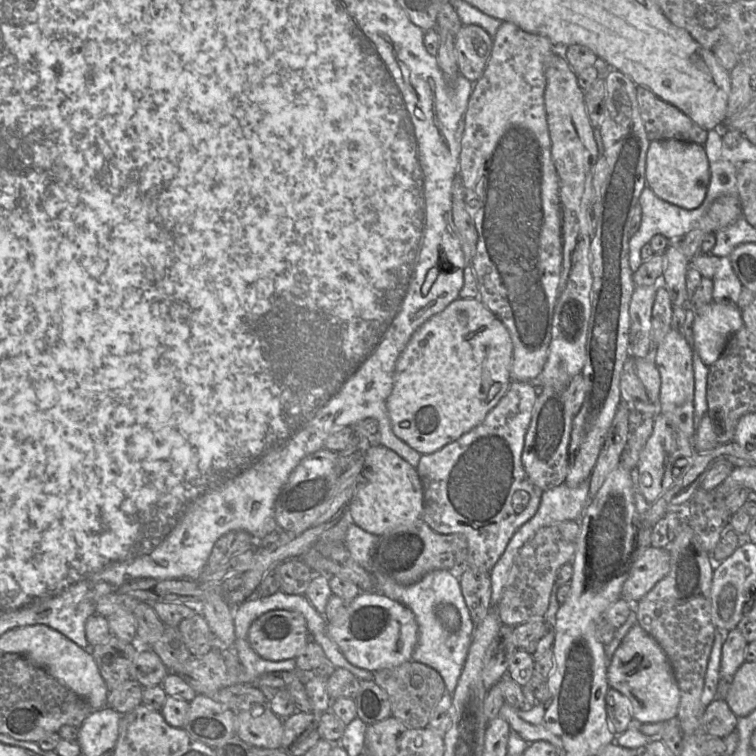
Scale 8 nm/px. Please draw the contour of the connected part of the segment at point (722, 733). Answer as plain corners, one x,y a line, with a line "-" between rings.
715,698
704,712
704,728
710,737
723,738
732,733
738,723
738,717
732,712
726,701

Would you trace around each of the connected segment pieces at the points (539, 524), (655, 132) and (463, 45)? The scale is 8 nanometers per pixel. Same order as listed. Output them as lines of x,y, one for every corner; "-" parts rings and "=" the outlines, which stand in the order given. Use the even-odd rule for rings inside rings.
587,479
577,487
569,487
566,483
562,483
552,489
543,491
541,504
536,514
518,529
507,545
504,553
491,570
491,608
498,606
509,570
519,550
533,538
539,529
566,520
577,520
580,524
580,518
583,516
586,506
590,501
589,489
590,479
=
636,86
636,99
648,140
679,140
704,145
705,129
647,87
=
463,25
454,39
459,73
475,83
490,58
493,38
479,25

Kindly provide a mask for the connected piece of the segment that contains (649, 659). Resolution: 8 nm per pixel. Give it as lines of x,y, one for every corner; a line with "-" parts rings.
638,623
615,650
608,666
608,682
630,700
636,724
667,722
677,717
680,689
674,670
657,641

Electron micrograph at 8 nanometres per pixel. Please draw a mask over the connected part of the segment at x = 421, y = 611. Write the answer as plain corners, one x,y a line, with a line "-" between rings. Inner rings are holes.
434,570
412,585
401,585
386,576
377,576
377,593
382,593
412,610
418,624
418,641
412,660
435,669
443,678
447,693
452,693
458,683
473,641
476,624
473,622
460,586
460,579
448,570
-
452,604
459,612
461,623
456,631
448,630
437,616
437,607

